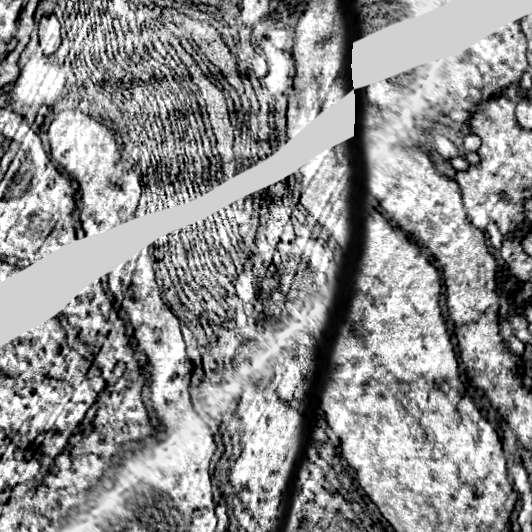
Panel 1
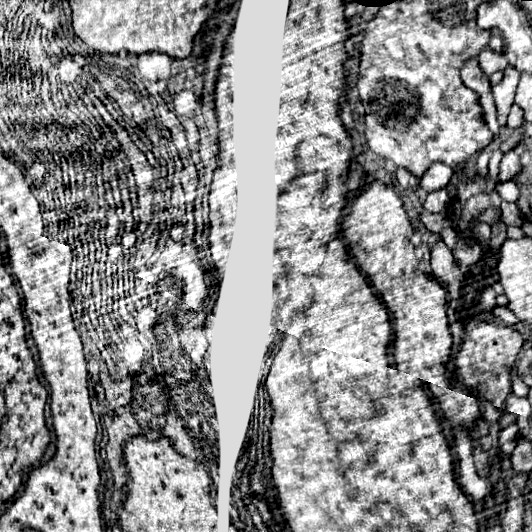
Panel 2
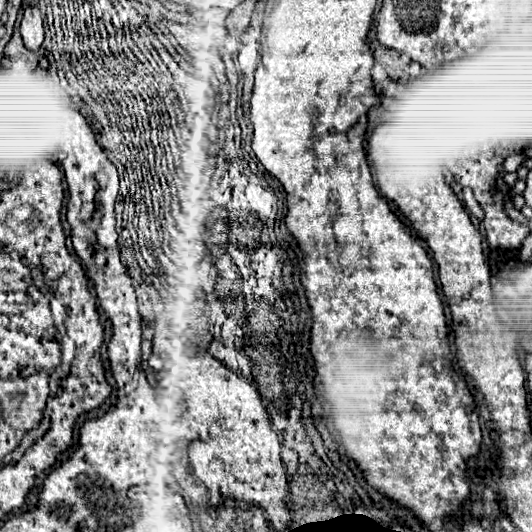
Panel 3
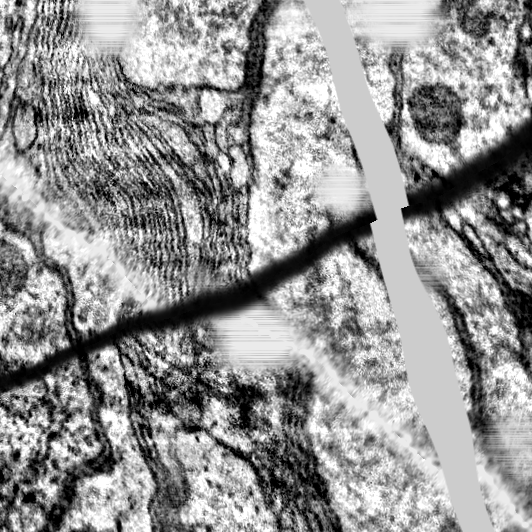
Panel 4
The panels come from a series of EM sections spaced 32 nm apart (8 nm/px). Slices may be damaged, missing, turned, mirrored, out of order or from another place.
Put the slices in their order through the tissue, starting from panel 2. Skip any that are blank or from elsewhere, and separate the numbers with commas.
2, 1, 4, 3

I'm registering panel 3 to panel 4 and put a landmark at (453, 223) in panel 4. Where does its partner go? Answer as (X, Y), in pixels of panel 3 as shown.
(453, 185)

